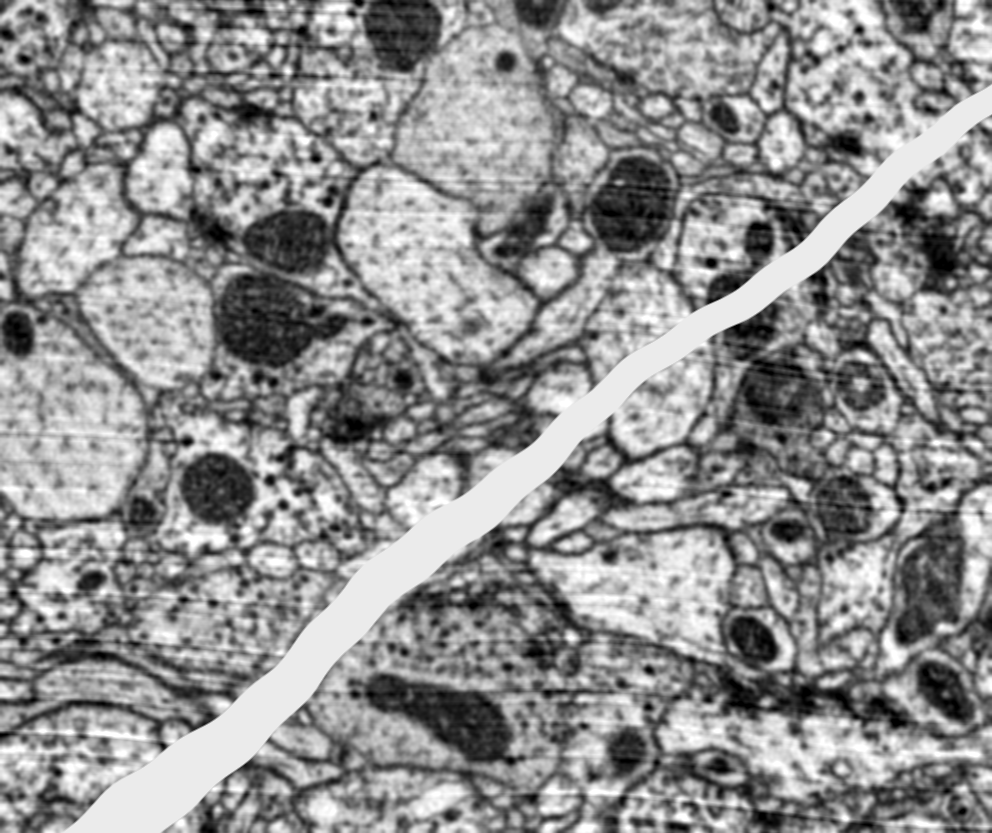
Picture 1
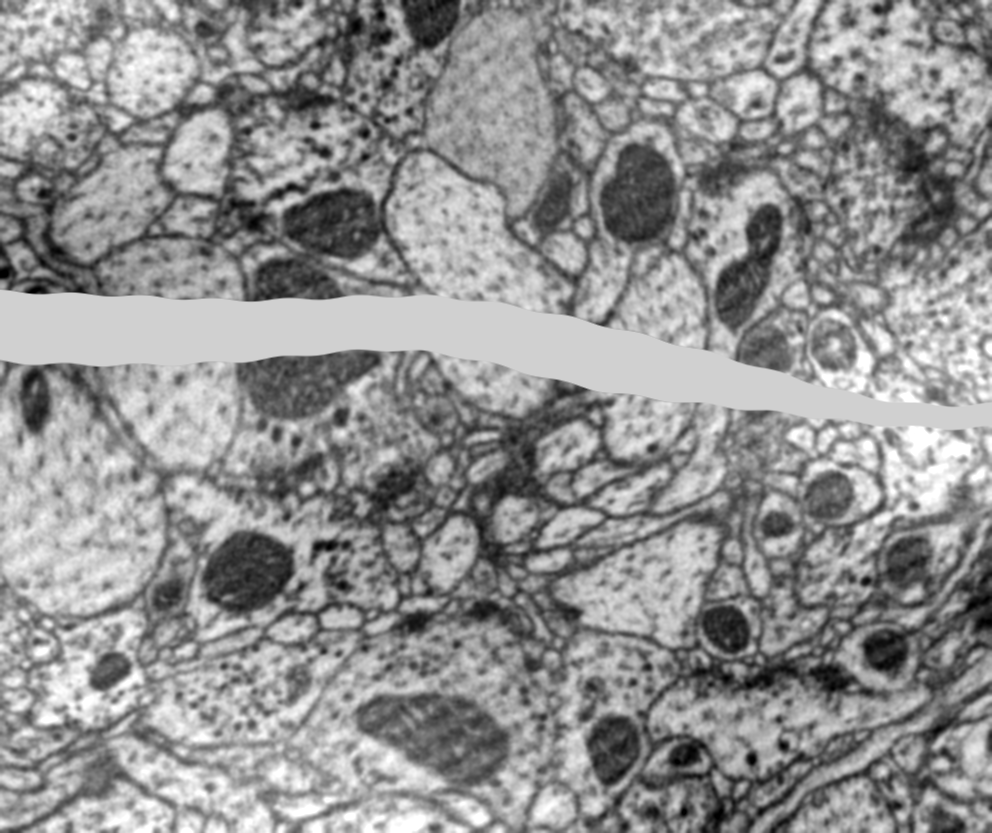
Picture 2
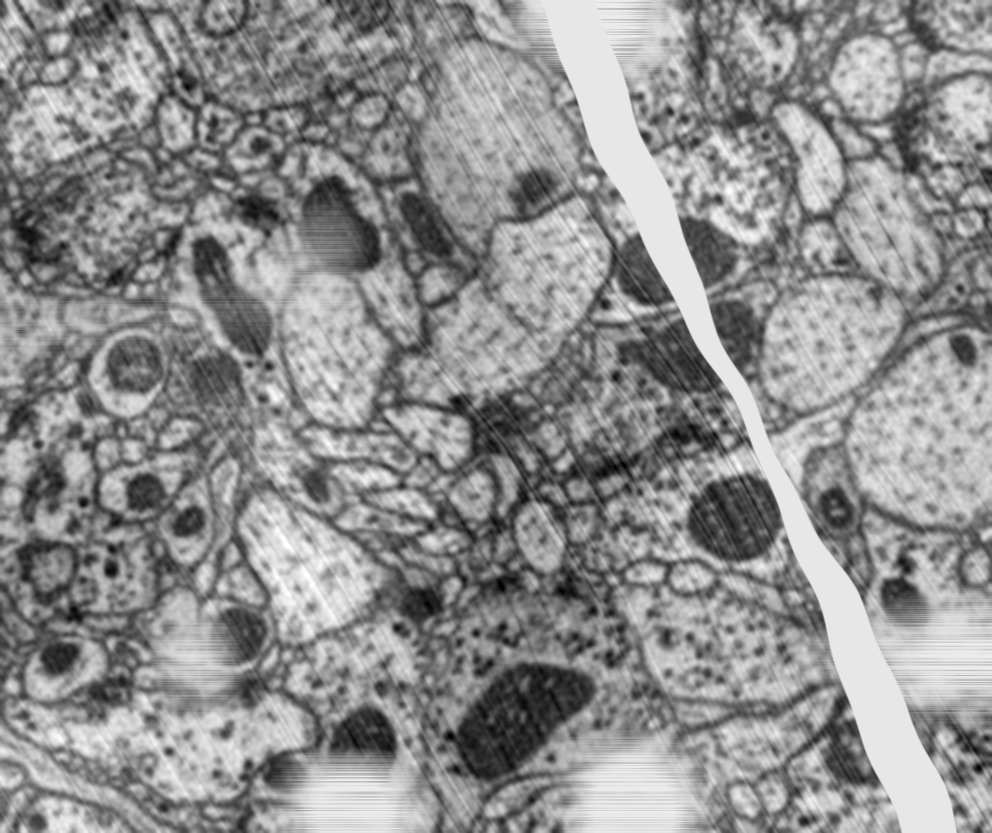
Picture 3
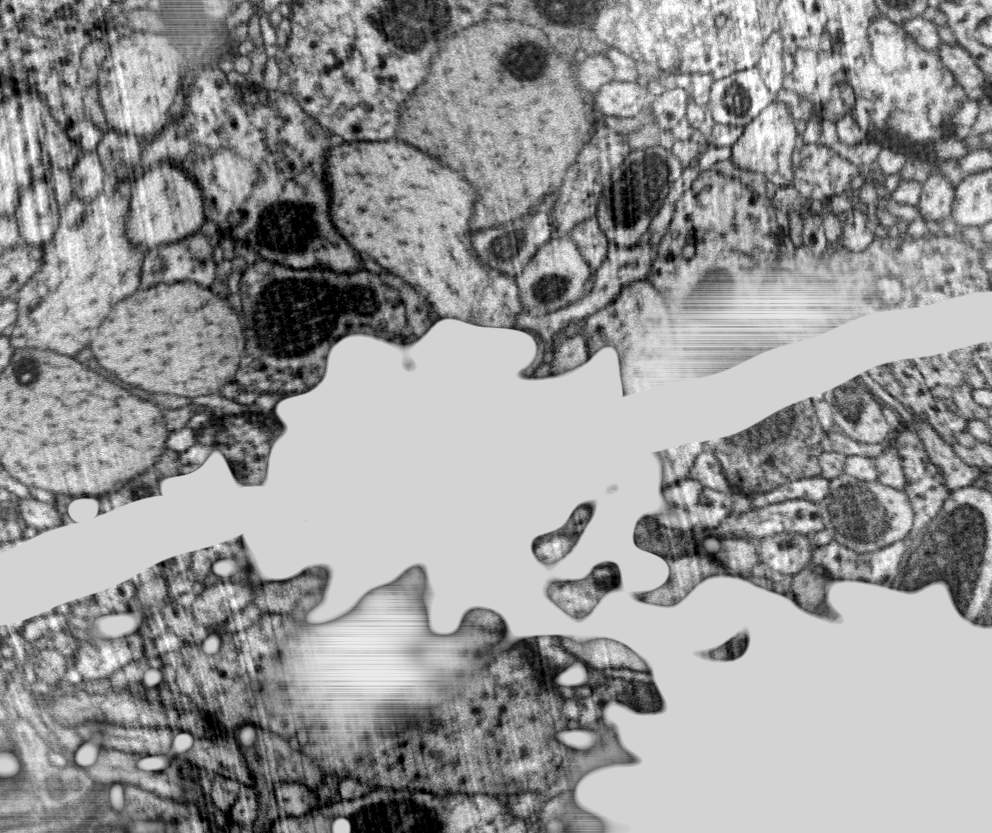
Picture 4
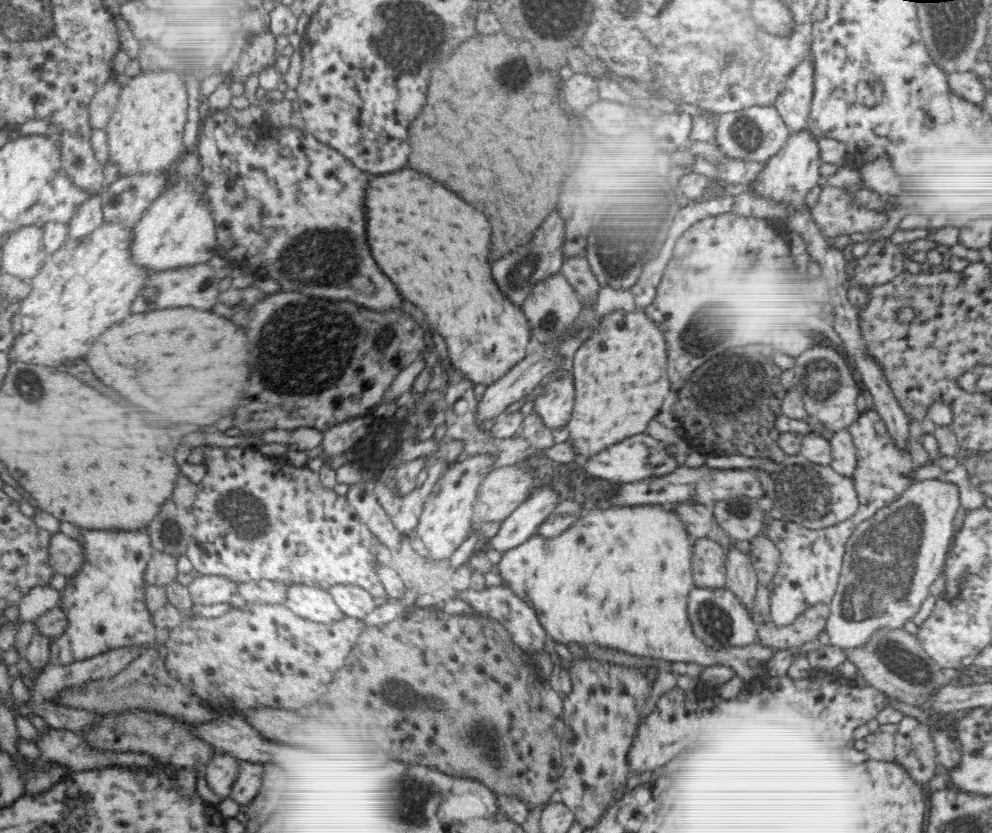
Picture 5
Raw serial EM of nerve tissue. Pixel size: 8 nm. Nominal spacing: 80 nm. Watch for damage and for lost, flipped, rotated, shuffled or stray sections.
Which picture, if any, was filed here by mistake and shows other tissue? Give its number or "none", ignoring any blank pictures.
none

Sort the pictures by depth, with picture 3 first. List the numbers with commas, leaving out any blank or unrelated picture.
3, 2, 1, 5, 4

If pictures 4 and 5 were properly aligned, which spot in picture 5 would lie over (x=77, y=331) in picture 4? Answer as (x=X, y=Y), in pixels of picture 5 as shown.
(x=71, y=353)

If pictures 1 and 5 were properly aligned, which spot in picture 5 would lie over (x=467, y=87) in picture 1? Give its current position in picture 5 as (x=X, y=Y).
(x=473, y=91)

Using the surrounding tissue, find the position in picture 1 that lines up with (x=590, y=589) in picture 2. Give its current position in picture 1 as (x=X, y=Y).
(x=602, y=579)

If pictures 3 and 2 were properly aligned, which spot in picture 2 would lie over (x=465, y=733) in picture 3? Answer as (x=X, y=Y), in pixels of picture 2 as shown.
(x=504, y=740)

